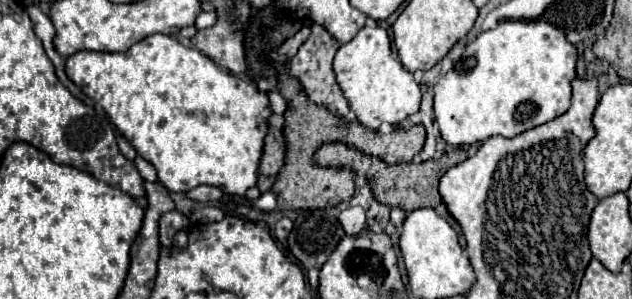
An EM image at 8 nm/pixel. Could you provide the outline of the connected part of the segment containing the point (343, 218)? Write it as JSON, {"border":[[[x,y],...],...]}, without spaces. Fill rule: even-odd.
{"border":[[[348,207],[338,213],[338,223],[342,225],[346,235],[356,235],[364,227],[364,209],[358,207]]]}

